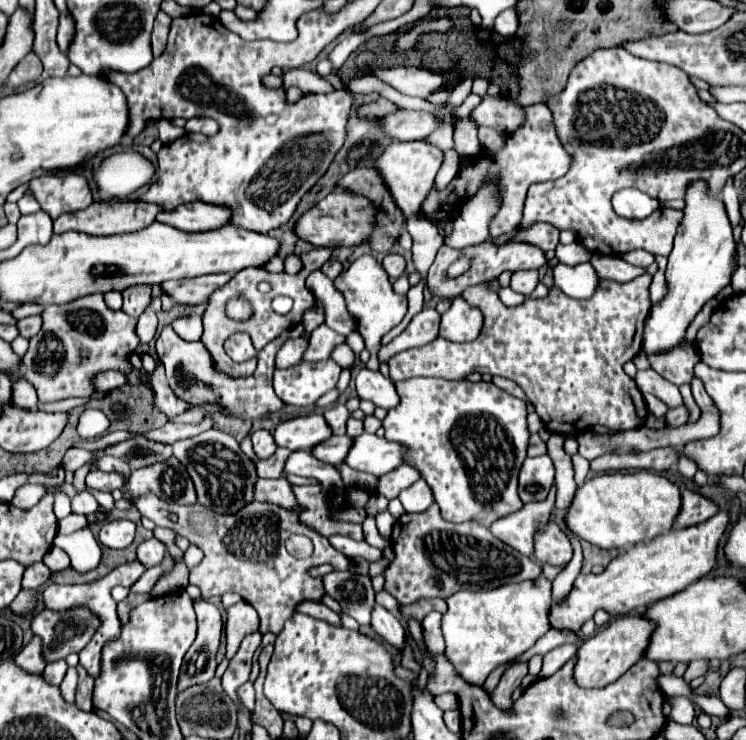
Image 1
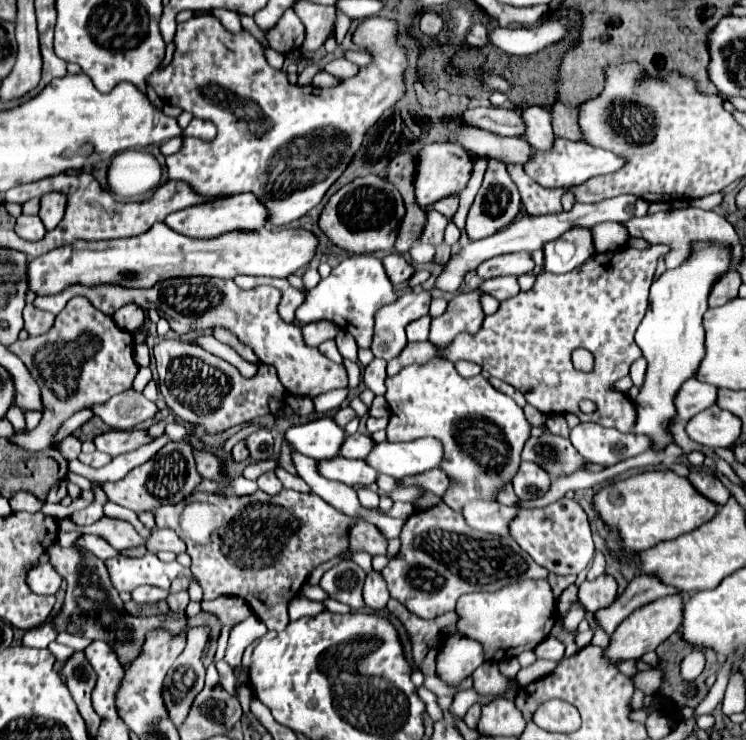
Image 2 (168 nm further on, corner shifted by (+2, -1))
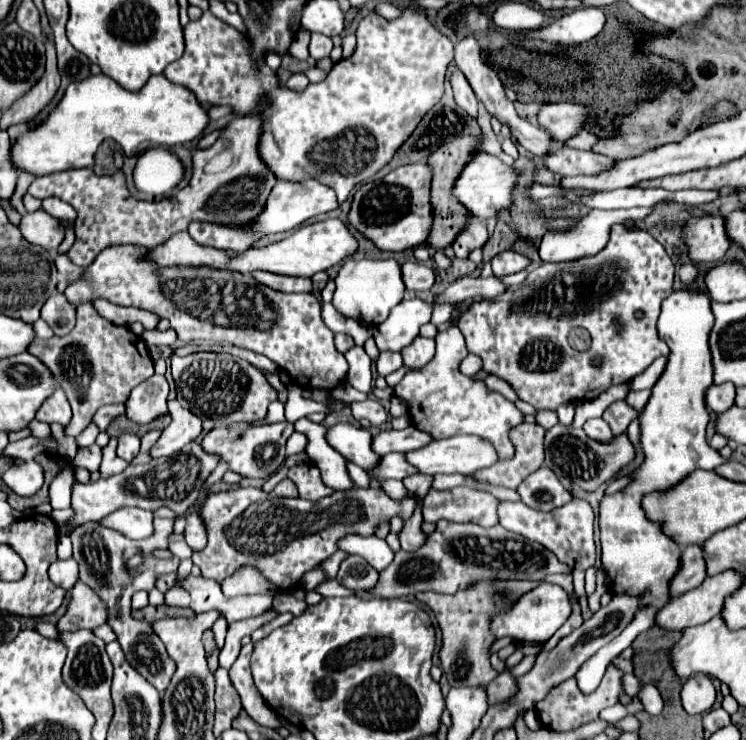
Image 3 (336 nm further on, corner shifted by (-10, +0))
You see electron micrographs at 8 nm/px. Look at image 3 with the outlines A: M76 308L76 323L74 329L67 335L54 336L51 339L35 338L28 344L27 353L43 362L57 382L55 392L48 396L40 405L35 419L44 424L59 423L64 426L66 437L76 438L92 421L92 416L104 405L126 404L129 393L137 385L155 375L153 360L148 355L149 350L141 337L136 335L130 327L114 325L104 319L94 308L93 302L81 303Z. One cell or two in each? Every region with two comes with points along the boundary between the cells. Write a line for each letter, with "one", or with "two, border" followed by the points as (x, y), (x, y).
A: two, border (57, 388), (63, 391), (71, 410), (70, 419), (65, 426)

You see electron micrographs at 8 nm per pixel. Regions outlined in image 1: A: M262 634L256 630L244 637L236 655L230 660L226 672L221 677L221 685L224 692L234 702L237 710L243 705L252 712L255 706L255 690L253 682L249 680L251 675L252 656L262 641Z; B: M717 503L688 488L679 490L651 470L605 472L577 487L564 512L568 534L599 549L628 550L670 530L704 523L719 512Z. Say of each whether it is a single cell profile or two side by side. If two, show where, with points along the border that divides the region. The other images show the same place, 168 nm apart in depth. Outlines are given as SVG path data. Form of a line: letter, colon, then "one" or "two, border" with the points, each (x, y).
A: two, border (249, 681), (244, 682), (237, 689), (237, 694), (243, 704)
B: two, border (681, 491), (680, 505), (673, 518), (672, 529)

